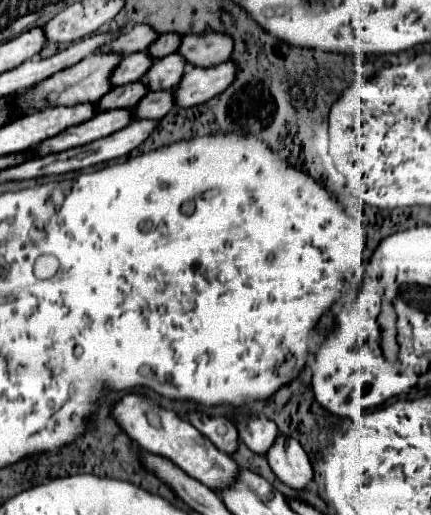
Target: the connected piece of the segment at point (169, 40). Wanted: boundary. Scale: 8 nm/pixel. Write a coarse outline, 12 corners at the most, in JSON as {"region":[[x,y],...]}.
{"region":[[165,33],[147,49],[153,59],[161,59],[177,51],[181,35]]}

